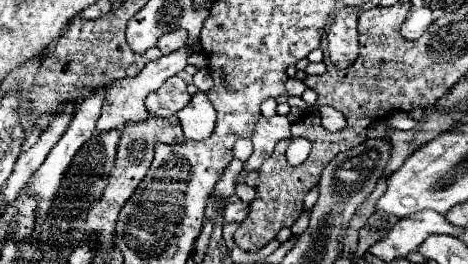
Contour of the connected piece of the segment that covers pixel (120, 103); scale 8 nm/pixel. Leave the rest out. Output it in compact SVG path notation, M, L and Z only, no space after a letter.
M181 48L179 52L173 52L171 56L163 56L157 62L149 62L143 72L139 72L135 78L123 78L123 80L115 80L115 84L109 84L105 90L105 100L103 100L103 110L101 116L97 120L97 130L99 132L109 132L109 130L123 130L125 124L129 122L141 122L147 120L149 114L143 106L145 98L149 92L157 92L161 88L161 84L169 78L175 76L177 72L181 72L187 66L187 48Z

